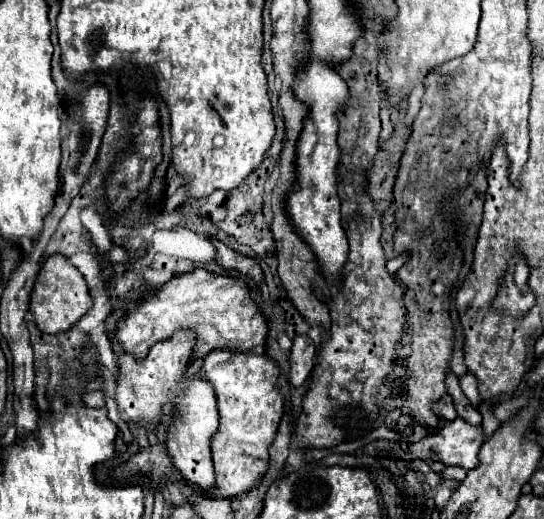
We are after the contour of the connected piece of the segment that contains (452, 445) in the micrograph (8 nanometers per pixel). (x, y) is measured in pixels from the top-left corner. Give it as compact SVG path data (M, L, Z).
M461 418L445 422L441 430L409 444L409 452L419 460L437 460L445 466L471 470L477 466L477 452L483 444L481 426L471 426Z

